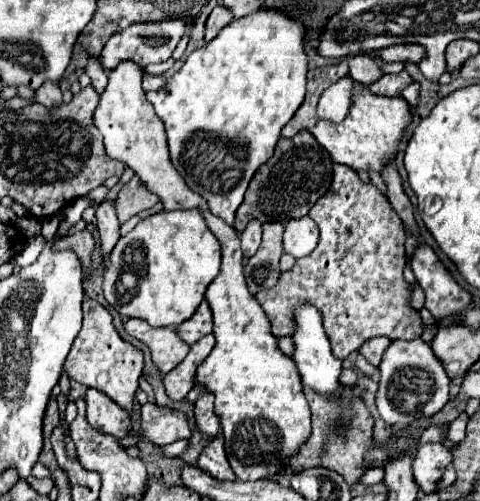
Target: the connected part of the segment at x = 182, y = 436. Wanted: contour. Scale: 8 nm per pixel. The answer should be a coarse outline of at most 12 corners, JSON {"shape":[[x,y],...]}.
{"shape":[[148,402],[138,430],[118,442],[124,448],[140,440],[164,446],[190,438],[180,412]]}

